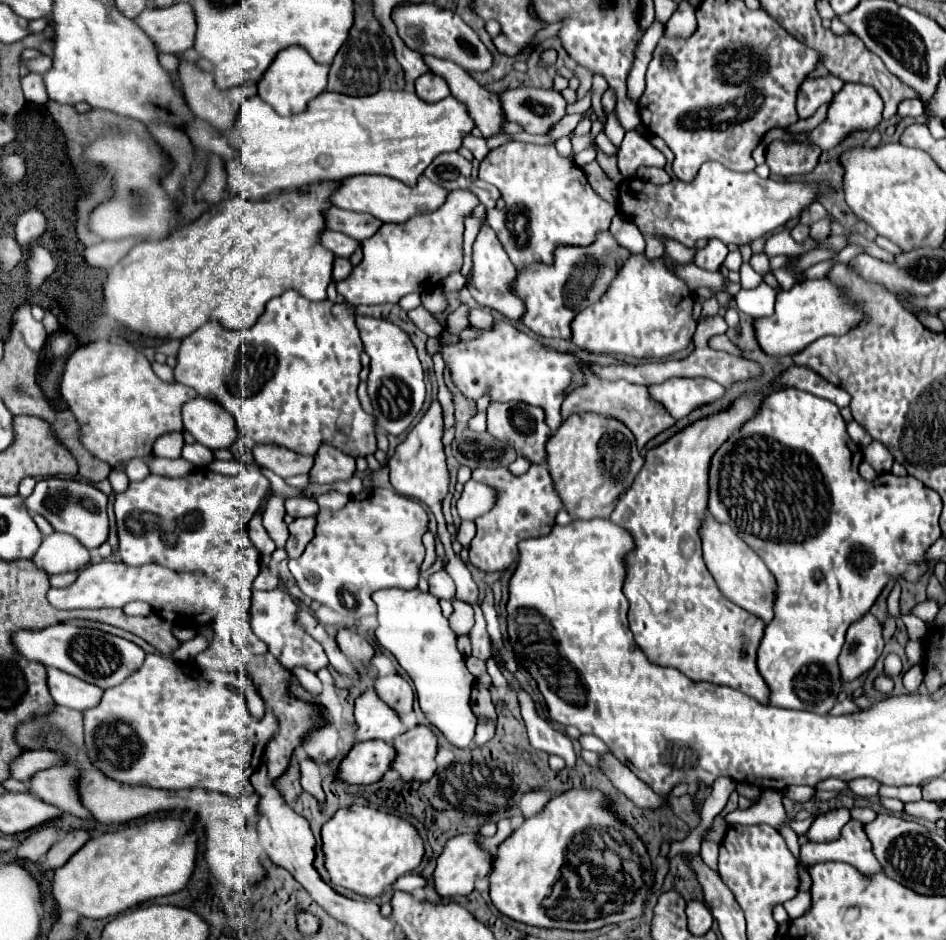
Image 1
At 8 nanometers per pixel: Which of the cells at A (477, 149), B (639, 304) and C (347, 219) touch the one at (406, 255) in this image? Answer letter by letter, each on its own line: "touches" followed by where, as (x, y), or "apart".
A: apart
B: apart
C: touches (373, 234)

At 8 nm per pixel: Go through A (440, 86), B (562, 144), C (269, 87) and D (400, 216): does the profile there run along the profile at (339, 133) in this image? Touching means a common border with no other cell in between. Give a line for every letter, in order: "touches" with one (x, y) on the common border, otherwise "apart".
A: touches (429, 101)
B: apart
C: touches (290, 114)
D: touches (384, 175)

